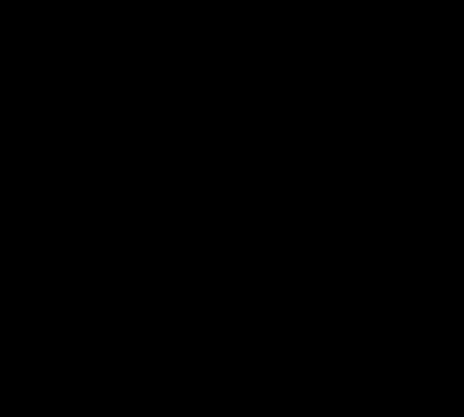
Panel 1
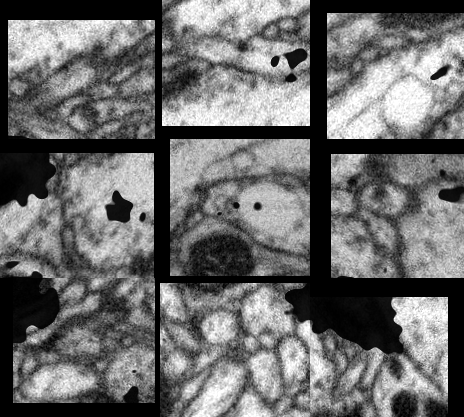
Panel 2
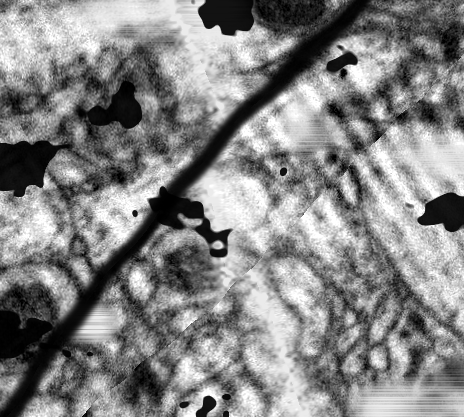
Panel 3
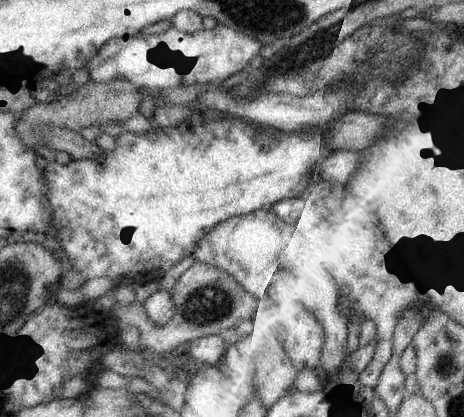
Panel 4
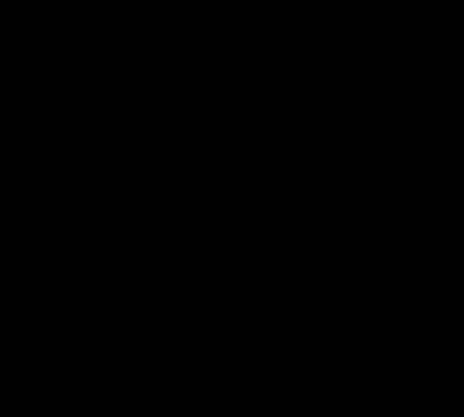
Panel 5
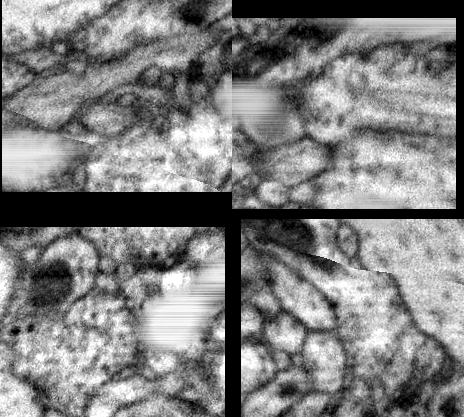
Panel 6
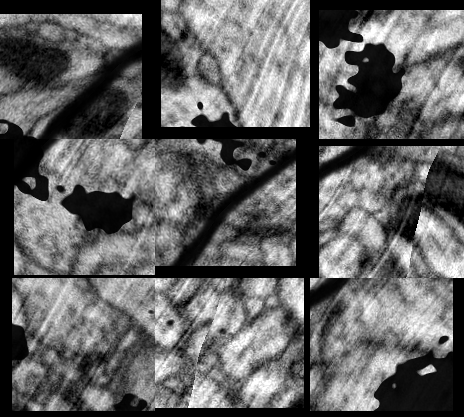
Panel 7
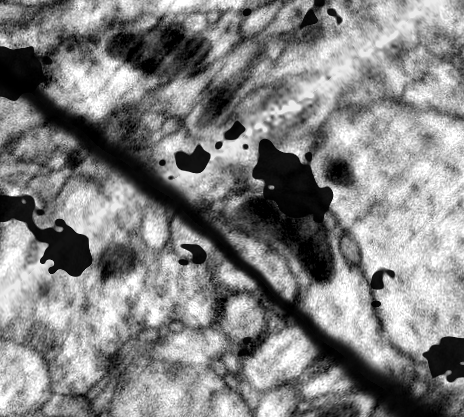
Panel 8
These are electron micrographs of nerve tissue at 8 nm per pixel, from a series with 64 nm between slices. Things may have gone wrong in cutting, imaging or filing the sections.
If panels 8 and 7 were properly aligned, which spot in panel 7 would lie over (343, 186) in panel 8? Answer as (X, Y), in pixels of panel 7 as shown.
(202, 7)

